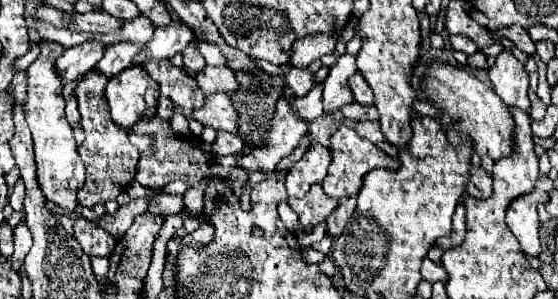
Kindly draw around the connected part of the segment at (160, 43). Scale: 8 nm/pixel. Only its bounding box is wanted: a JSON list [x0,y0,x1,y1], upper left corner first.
[133,20,193,66]

